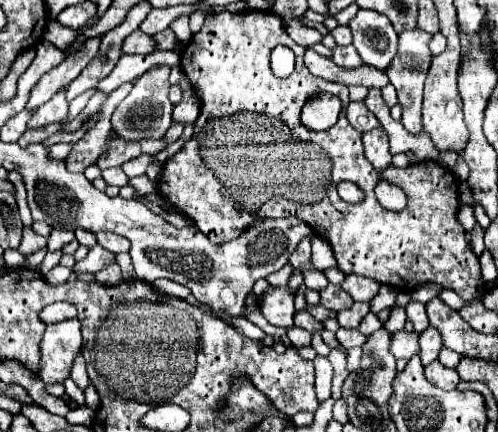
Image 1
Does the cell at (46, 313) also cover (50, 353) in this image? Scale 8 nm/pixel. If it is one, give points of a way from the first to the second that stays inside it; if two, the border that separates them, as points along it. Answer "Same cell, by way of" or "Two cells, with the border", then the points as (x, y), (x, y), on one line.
Two cells, with the border (46, 326), (51, 326), (55, 323), (66, 321), (72, 318), (78, 318)

